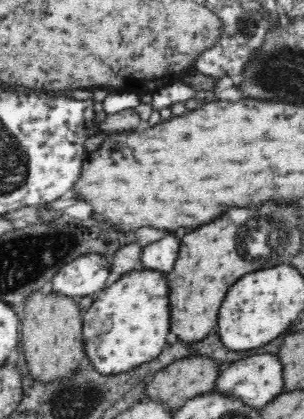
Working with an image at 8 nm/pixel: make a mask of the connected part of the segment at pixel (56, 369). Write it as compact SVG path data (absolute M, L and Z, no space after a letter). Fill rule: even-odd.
M52 290L50 292L32 292L22 311L24 318L19 320L22 328L24 356L30 374L40 382L50 382L64 378L74 372L87 360L85 340L83 339L83 312L81 306L70 296L64 296Z

